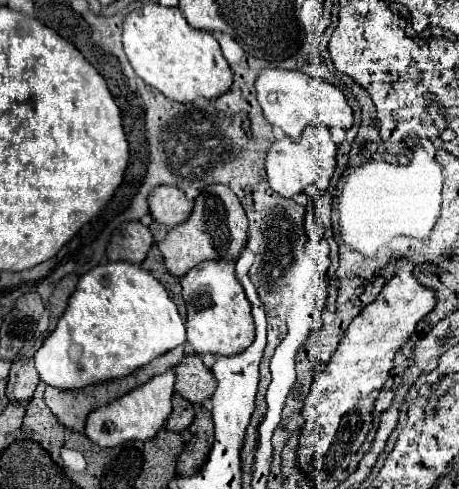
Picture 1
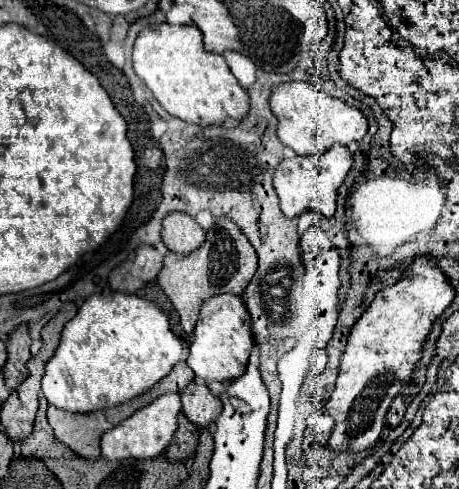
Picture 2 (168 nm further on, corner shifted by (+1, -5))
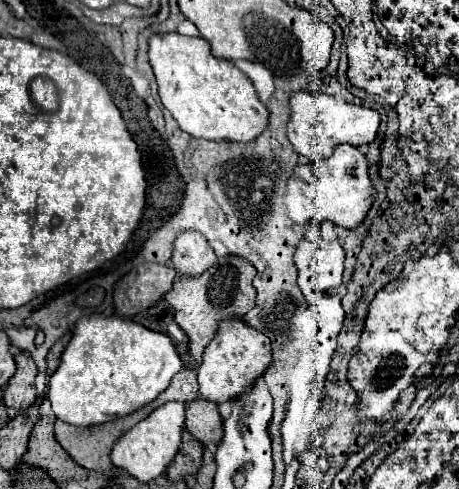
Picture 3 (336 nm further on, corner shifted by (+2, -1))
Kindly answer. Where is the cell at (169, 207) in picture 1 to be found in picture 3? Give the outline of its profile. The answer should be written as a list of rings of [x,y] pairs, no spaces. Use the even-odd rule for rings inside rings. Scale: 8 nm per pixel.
[[[184,230],[176,234],[172,266],[180,276],[182,274],[188,274],[188,276],[202,274],[212,264],[216,264],[216,254],[200,232]]]

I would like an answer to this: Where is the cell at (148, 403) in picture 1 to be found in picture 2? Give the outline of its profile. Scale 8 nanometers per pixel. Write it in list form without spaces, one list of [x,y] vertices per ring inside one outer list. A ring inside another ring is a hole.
[[[179,394],[161,396],[147,408],[139,410],[135,416],[123,420],[123,424],[119,424],[119,428],[113,428],[111,432],[107,432],[107,436],[103,436],[103,440],[101,440],[103,458],[105,460],[127,460],[127,458],[153,460],[153,458],[157,458],[159,454],[163,454],[167,450],[167,446],[173,440],[173,434],[177,430],[179,412],[181,412]]]

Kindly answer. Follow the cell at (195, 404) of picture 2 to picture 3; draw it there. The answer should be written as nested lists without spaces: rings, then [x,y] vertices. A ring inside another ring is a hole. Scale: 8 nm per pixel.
[[[206,398],[186,404],[186,428],[196,440],[218,444],[222,438],[222,416],[218,414],[216,404]]]

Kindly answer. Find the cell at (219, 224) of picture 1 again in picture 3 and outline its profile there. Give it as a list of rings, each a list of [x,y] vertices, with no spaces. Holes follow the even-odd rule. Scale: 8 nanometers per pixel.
[[[220,256],[218,264],[210,268],[210,272],[202,272],[202,276],[180,276],[174,280],[174,288],[166,292],[166,302],[174,308],[176,324],[188,334],[190,338],[190,352],[196,362],[202,360],[202,352],[206,344],[212,340],[216,326],[220,320],[236,316],[244,318],[256,304],[256,288],[252,284],[256,272],[248,260],[242,256]]]

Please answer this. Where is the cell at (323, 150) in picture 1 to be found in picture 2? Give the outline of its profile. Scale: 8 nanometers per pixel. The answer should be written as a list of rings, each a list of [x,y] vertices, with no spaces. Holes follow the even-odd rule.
[[[333,144],[323,156],[295,156],[283,160],[275,172],[275,190],[281,200],[281,210],[287,218],[299,216],[303,210],[315,210],[325,218],[333,218],[337,210],[337,192],[353,168],[353,154],[343,144]]]

